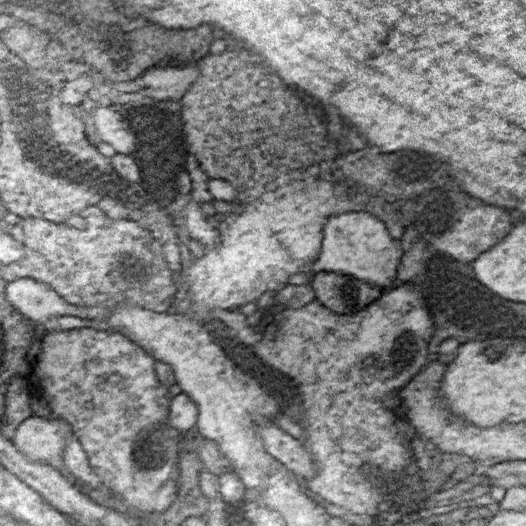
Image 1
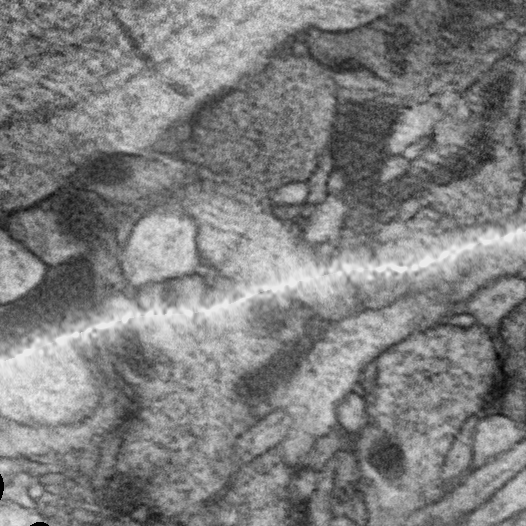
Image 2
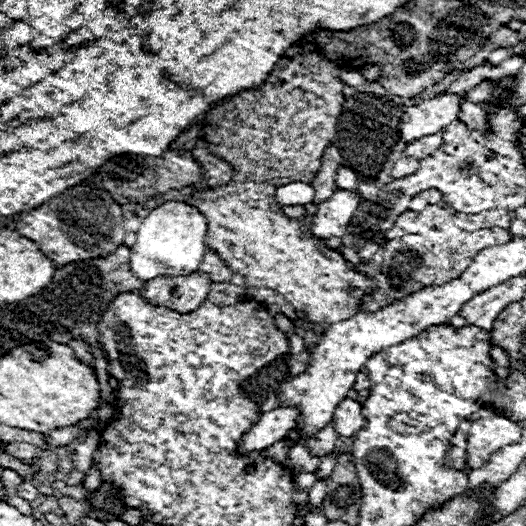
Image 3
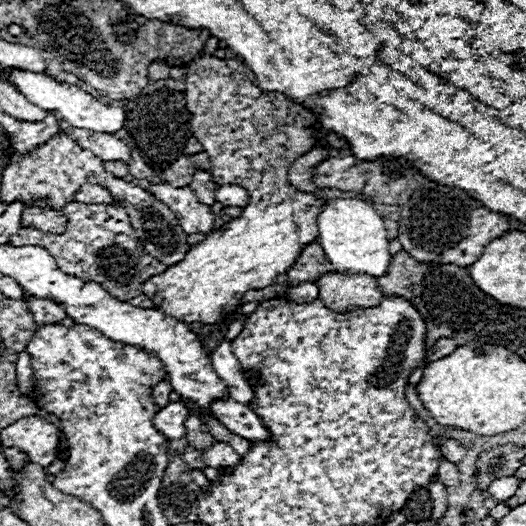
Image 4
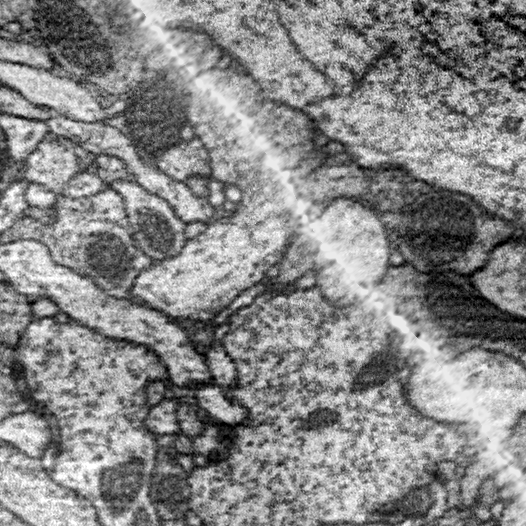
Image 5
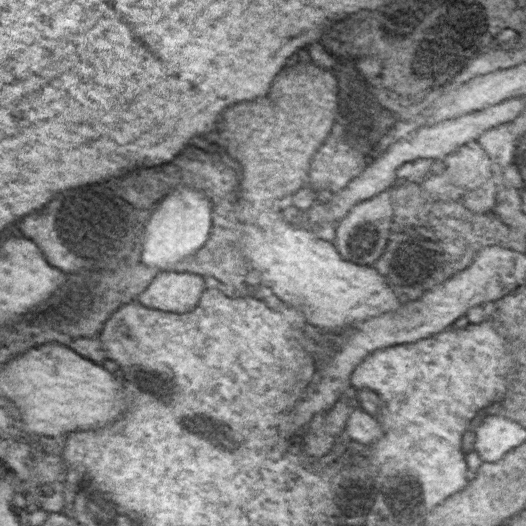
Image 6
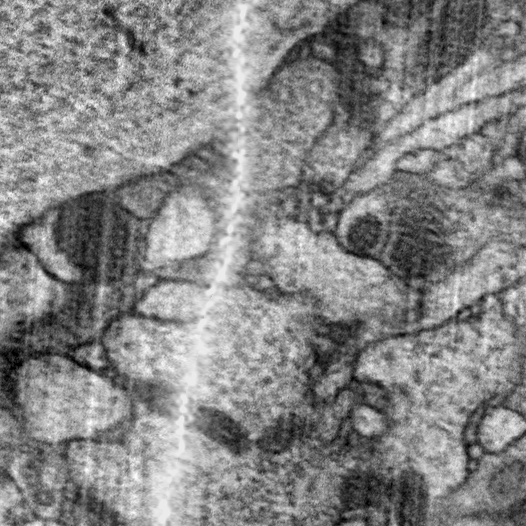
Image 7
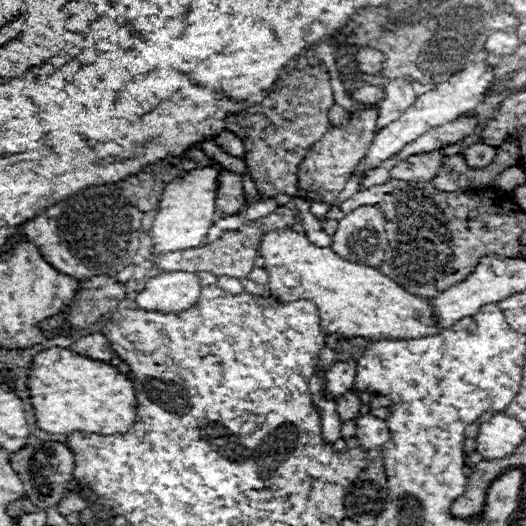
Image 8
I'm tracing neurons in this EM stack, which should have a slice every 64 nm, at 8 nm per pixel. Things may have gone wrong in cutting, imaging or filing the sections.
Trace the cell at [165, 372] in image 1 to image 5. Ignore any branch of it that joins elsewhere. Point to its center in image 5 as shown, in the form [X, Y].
[155, 390]

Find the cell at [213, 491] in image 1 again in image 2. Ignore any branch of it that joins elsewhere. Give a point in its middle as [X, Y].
[326, 477]

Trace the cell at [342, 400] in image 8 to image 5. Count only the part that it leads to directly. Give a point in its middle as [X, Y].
[190, 424]

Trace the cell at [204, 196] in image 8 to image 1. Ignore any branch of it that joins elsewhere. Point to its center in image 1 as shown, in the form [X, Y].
[356, 243]

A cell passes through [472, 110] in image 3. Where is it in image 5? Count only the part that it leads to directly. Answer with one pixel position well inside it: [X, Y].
[22, 136]

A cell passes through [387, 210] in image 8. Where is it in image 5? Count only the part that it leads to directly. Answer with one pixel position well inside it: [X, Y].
[71, 238]

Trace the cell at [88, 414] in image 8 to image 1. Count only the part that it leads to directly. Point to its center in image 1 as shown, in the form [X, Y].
[490, 382]

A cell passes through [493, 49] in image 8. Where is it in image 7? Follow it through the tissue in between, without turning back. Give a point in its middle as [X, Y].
[505, 30]

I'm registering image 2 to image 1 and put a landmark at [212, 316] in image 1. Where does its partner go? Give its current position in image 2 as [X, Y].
[320, 313]

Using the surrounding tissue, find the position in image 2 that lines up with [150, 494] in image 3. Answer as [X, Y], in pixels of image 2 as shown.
[158, 492]

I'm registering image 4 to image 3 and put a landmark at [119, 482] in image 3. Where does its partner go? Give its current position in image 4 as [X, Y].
[406, 482]

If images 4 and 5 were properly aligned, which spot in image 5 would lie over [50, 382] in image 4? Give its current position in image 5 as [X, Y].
[46, 376]

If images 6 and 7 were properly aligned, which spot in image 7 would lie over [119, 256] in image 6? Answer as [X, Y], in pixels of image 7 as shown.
[117, 264]

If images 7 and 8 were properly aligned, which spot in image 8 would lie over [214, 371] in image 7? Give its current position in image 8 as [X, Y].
[216, 380]

